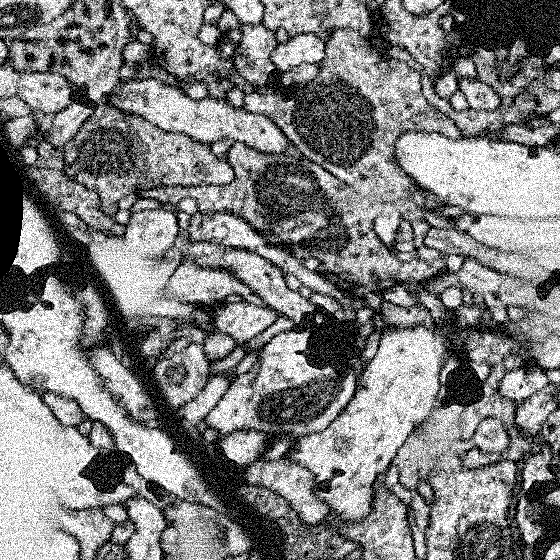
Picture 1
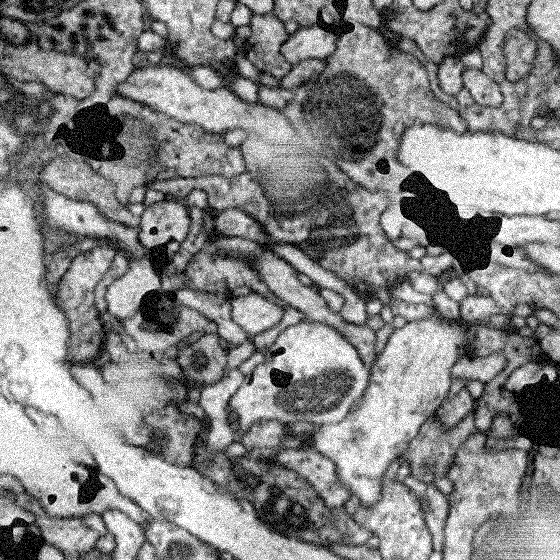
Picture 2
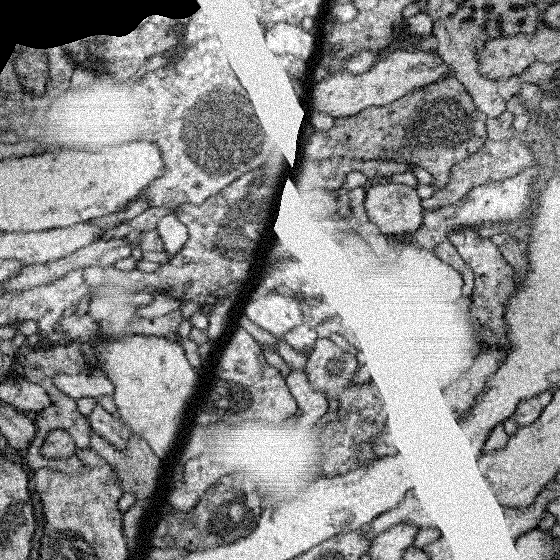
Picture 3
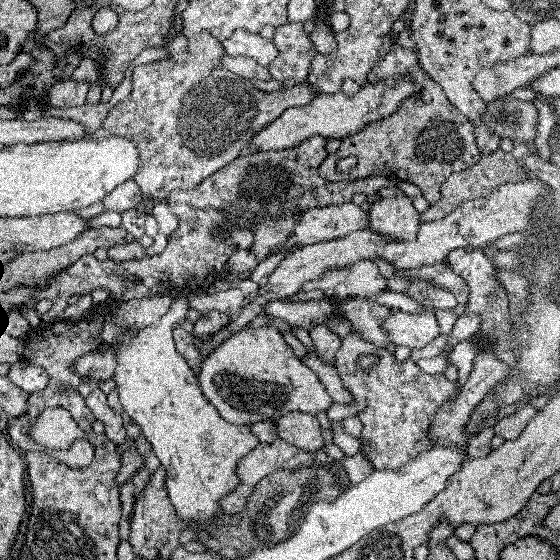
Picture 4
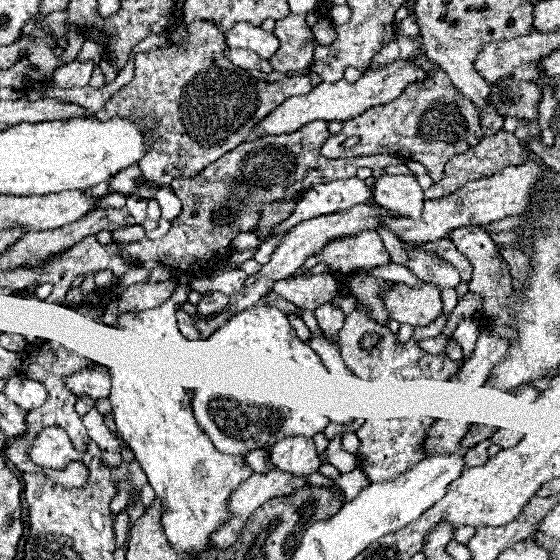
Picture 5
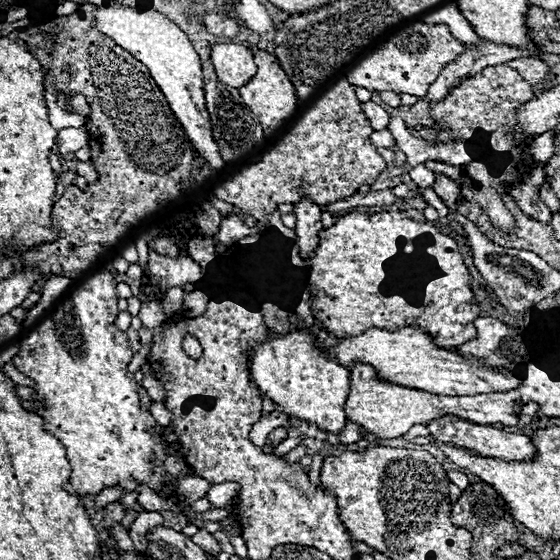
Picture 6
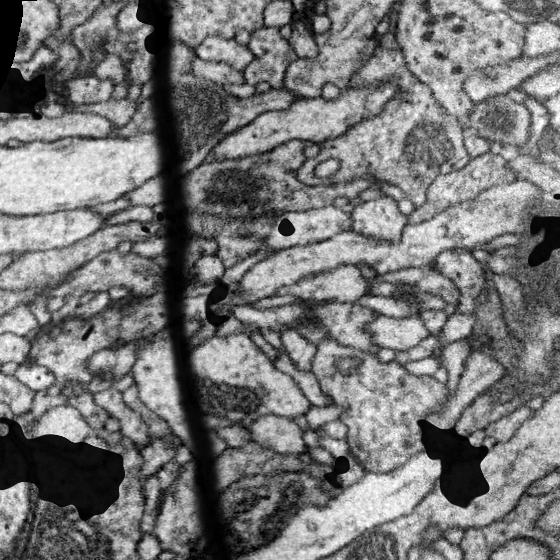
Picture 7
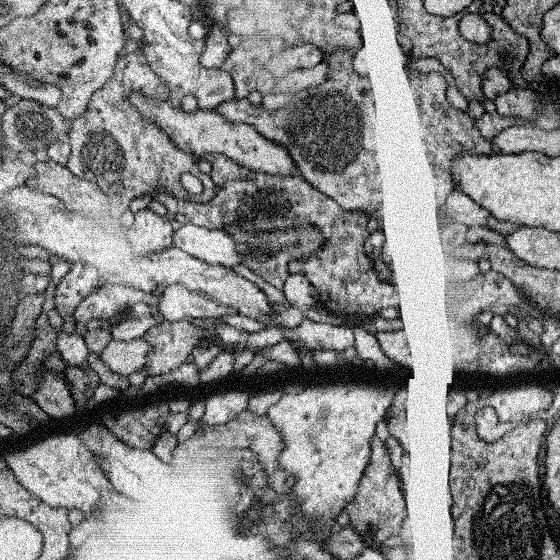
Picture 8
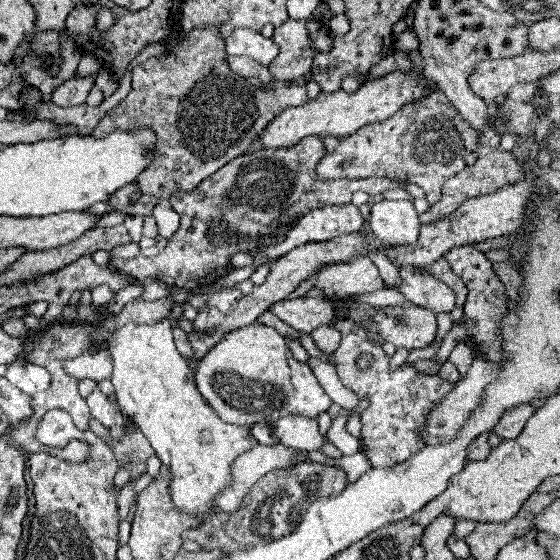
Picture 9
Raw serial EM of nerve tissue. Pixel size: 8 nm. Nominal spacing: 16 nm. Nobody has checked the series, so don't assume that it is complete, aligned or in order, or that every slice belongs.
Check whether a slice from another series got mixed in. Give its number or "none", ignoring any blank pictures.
6

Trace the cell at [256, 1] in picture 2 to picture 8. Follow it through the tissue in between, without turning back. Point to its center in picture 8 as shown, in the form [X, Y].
[242, 24]

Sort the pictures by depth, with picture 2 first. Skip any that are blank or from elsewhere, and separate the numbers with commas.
2, 3, 1, 9, 5, 4, 7, 8

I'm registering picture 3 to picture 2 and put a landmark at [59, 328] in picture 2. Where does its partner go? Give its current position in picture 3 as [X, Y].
[512, 313]

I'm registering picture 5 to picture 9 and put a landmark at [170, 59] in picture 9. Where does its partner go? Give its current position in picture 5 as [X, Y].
[172, 48]

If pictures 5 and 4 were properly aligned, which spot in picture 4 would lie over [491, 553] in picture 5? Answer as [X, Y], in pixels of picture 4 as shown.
[492, 549]

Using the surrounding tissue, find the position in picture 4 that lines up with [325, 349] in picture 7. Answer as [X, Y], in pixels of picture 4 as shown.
[349, 345]

